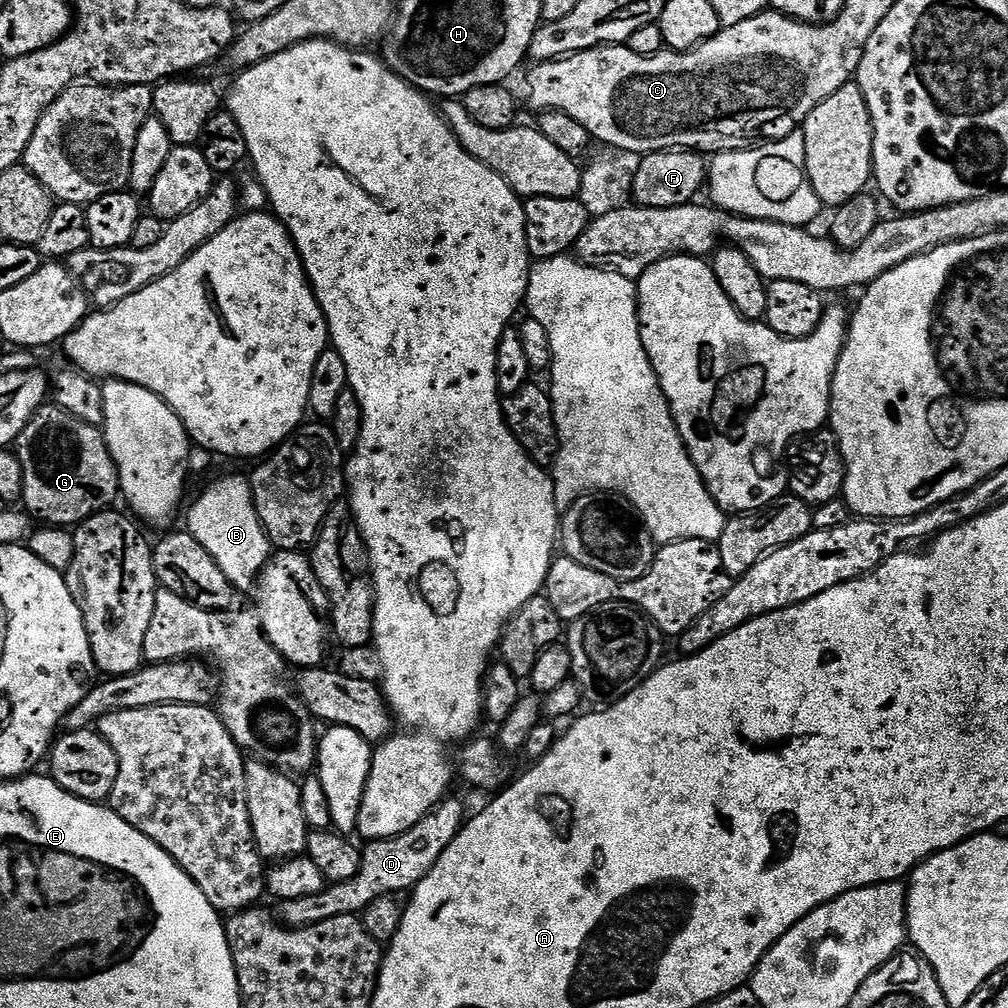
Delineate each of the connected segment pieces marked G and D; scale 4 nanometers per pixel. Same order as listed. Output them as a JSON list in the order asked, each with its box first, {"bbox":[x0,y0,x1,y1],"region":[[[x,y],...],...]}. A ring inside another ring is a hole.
[{"bbox":[14,406,121,526],"region":[[[45,406],[37,410],[30,422],[20,431],[20,437],[14,441],[14,451],[22,462],[24,478],[23,507],[37,521],[48,526],[75,526],[90,518],[96,512],[111,509],[112,504],[121,495],[120,475],[103,431],[95,424],[82,422],[66,410],[55,406]]]},{"bbox":[279,799,466,928],"region":[[[452,799],[441,800],[431,814],[423,816],[400,836],[367,841],[360,853],[360,869],[358,874],[354,874],[354,878],[341,884],[328,884],[321,892],[310,894],[307,898],[279,901],[279,919],[293,928],[305,928],[311,924],[326,922],[330,918],[363,914],[370,902],[386,894],[411,893],[416,884],[422,882],[422,878],[426,878],[430,870],[434,870],[434,862],[442,858],[446,846],[454,842],[466,823],[463,802]]]}]

